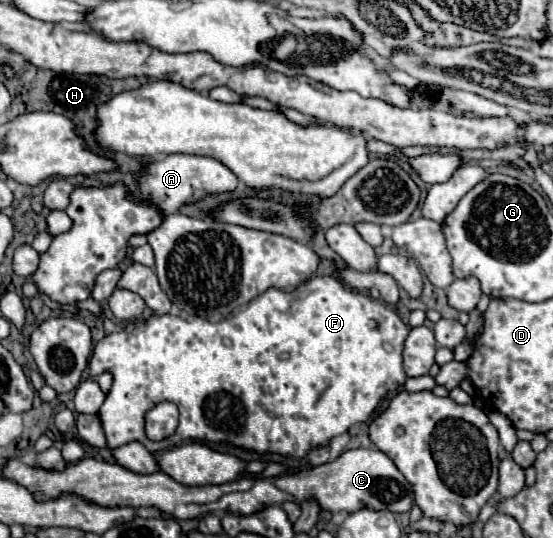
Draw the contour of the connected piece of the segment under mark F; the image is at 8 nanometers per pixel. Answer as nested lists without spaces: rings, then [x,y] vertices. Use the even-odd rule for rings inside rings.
[[[334,276],[310,278],[292,294],[270,288],[240,314],[216,324],[202,318],[186,322],[178,316],[150,316],[148,320],[130,322],[122,332],[104,336],[90,360],[92,376],[106,370],[114,376],[112,388],[98,410],[106,446],[108,450],[116,450],[138,440],[150,452],[160,452],[174,444],[202,440],[230,442],[260,454],[278,452],[302,458],[318,444],[328,444],[334,436],[344,434],[352,424],[370,420],[388,391],[404,384],[407,376],[402,352],[406,336],[408,326],[396,312],[348,288]],[[166,400],[174,402],[180,410],[178,430],[164,442],[150,442],[144,434],[144,414]]]

